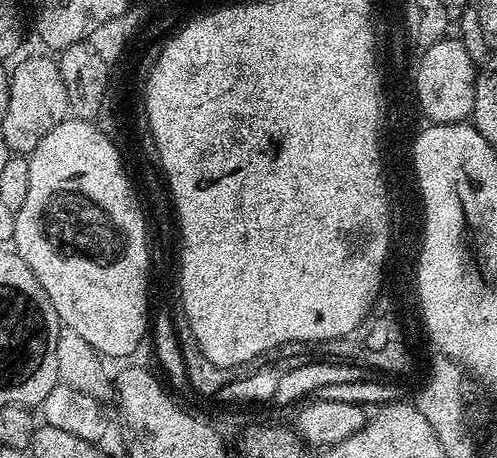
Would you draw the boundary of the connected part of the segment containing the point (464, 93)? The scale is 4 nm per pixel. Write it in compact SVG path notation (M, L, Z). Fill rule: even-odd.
M446 36L435 44L424 47L420 51L421 59L417 62L417 102L423 113L429 117L430 123L463 122L472 115L475 108L475 80L479 73L478 67L467 56L467 48L463 48L460 37Z

